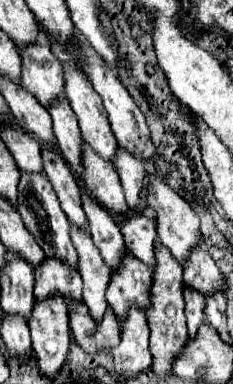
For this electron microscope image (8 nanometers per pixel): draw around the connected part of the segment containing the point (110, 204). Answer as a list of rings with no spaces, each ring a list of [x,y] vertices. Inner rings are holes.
[[[84,143],[82,163],[86,167],[84,187],[90,193],[90,197],[110,213],[116,213],[116,215],[128,213],[124,191],[122,191],[122,185],[118,183],[116,167],[110,161],[104,161],[102,157],[98,157],[86,143]]]

